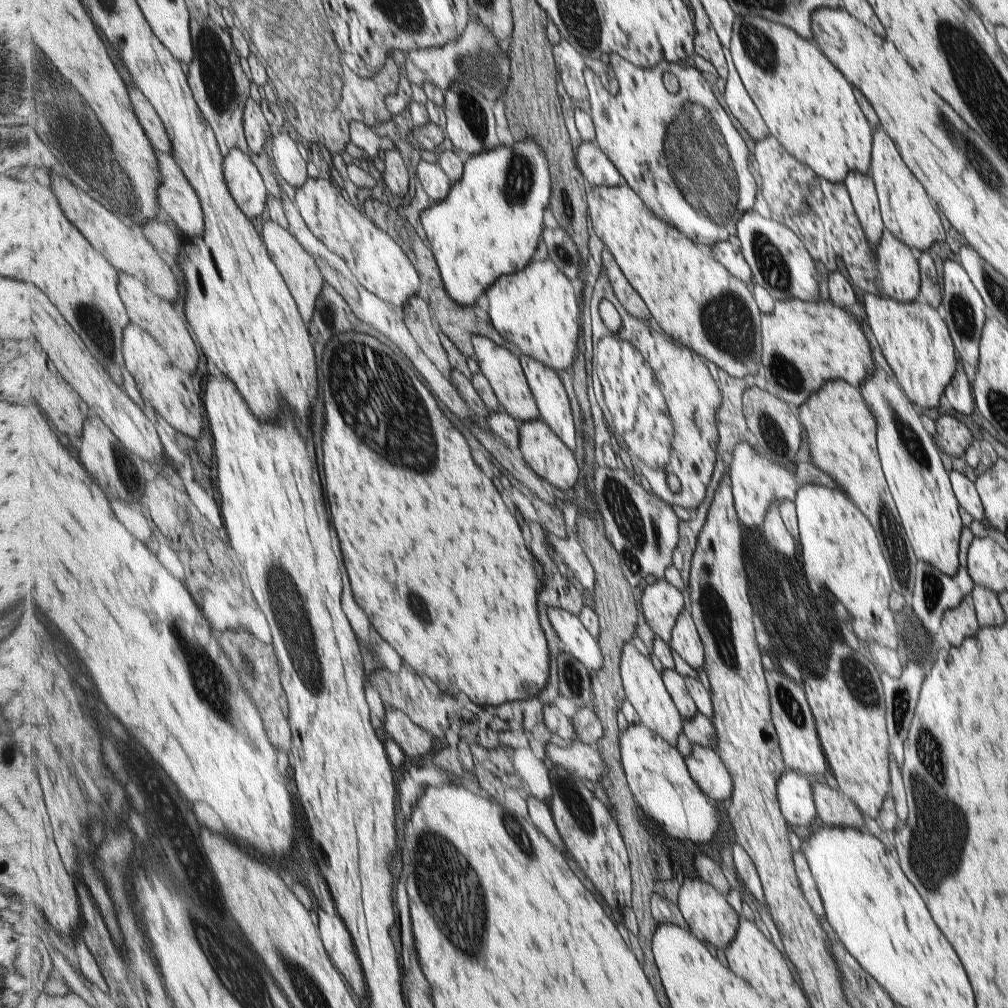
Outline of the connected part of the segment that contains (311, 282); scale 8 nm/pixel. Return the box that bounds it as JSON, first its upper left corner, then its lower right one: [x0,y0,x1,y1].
[261,219,326,324]

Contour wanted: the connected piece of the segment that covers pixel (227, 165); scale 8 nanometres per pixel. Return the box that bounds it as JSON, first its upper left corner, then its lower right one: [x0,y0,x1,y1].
[224,149,268,221]

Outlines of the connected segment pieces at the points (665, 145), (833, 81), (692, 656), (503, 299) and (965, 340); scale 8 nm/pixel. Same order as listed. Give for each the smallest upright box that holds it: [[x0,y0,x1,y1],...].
[[587,54,756,247],[729,16,872,183],[670,608,704,670],[485,261,581,374],[938,257,988,368]]

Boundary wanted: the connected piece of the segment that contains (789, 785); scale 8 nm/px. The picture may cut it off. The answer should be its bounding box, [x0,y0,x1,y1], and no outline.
[777,770,816,828]

